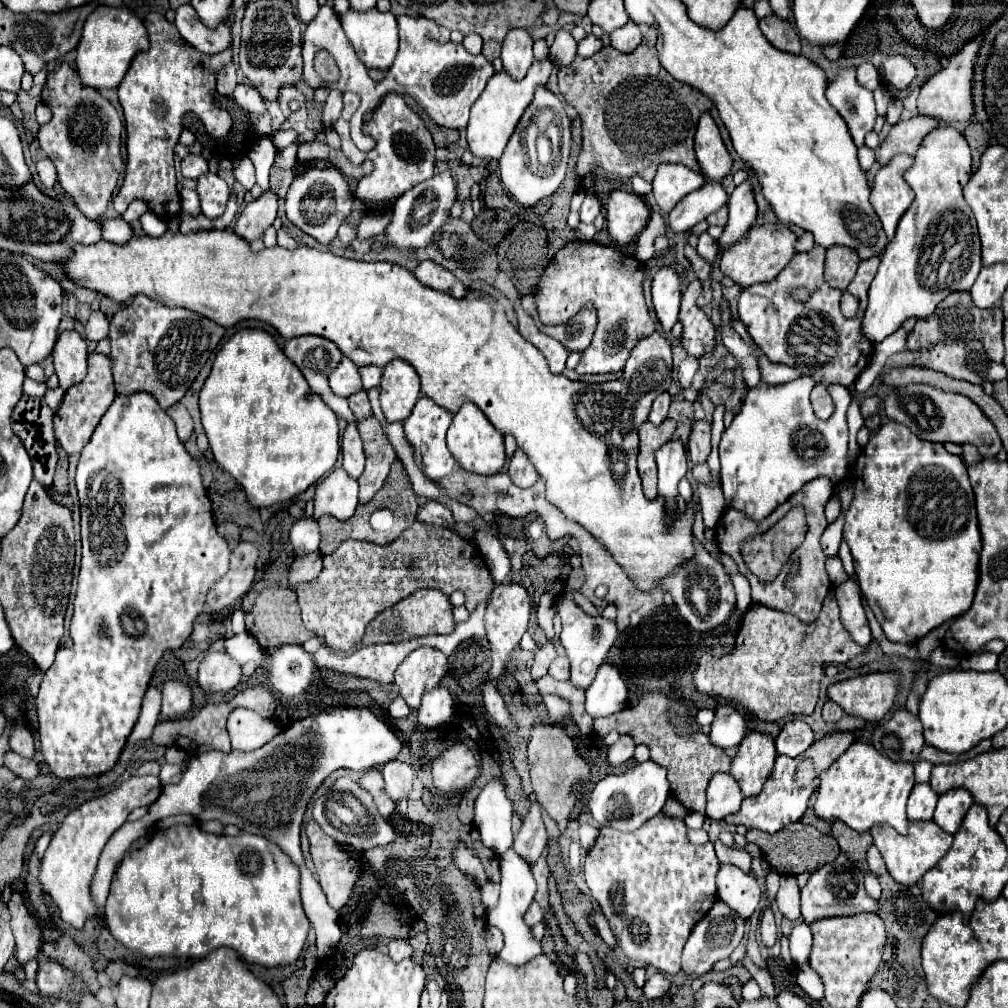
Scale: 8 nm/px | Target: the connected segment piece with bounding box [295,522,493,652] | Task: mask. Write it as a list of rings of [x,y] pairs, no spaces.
[[[415,522],[385,546],[345,540],[333,554],[323,556],[321,574],[311,582],[299,584],[295,592],[307,630],[319,636],[329,648],[349,652],[361,642],[367,624],[381,610],[419,588],[437,588],[447,596],[461,590],[465,594],[465,608],[473,612],[491,594],[493,582],[479,556],[479,548],[471,540],[457,536],[451,528]]]

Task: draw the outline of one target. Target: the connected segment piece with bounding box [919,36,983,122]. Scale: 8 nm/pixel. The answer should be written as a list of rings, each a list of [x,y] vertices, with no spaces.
[[[975,38],[969,44],[965,44],[955,56],[951,56],[947,68],[939,70],[935,76],[931,76],[919,94],[919,112],[943,122],[953,120],[969,120],[973,116],[973,76],[975,76],[975,60],[979,54],[983,38]]]

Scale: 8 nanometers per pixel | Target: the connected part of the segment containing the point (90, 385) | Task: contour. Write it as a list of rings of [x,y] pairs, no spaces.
[[[93,352],[89,356],[89,372],[81,384],[75,384],[67,390],[61,408],[55,412],[55,436],[67,454],[81,452],[83,446],[89,442],[95,426],[99,424],[101,416],[107,412],[115,398],[111,362],[107,356]]]

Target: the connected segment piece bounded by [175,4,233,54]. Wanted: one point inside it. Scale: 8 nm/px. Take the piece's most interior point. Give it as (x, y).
(190, 27)

